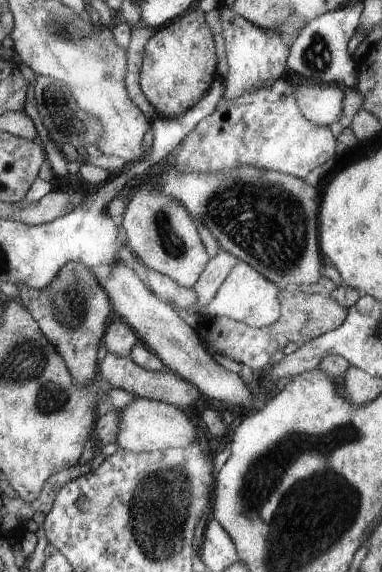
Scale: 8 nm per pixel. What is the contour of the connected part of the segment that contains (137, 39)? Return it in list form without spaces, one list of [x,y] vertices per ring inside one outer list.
[[[145,21],[129,25],[131,29],[131,43],[127,47],[127,73],[125,73],[125,89],[135,107],[145,115],[147,121],[155,121],[159,115],[155,113],[155,107],[145,99],[139,87],[139,75],[141,75],[141,63],[145,55],[145,43],[157,33],[153,27],[149,27]]]

